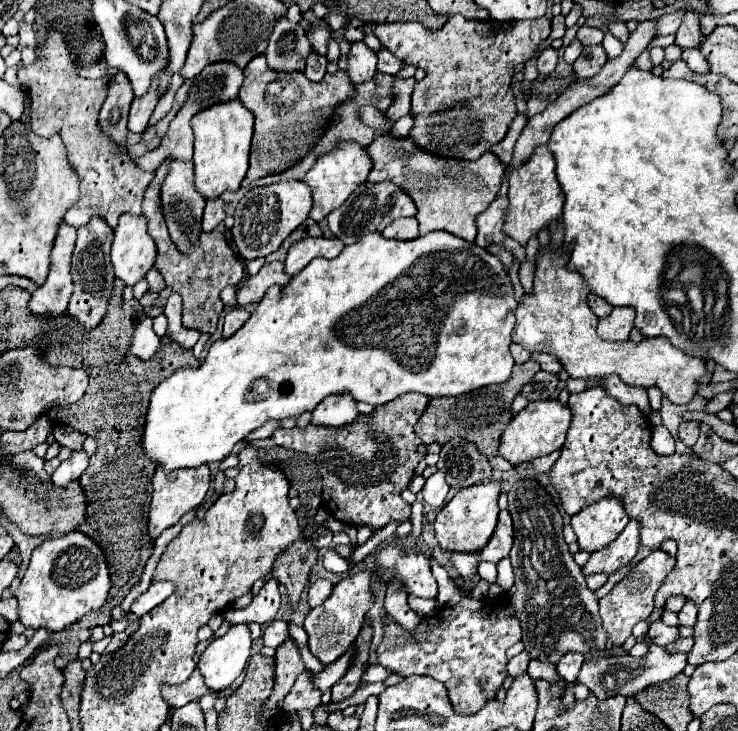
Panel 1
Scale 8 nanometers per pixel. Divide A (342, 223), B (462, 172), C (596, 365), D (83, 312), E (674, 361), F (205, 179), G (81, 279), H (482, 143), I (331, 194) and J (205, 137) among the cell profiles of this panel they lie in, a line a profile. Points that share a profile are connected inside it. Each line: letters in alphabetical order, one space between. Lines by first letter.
A
B
C E
D G
F J
H
I

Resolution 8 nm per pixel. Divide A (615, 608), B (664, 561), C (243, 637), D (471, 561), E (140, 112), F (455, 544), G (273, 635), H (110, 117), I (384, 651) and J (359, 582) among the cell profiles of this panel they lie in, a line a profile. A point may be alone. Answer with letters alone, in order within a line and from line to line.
A B
C
D
E
F
G
H
I
J

